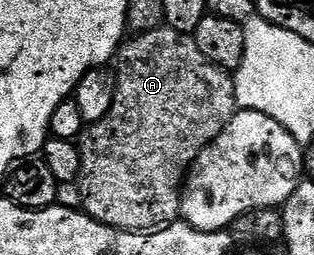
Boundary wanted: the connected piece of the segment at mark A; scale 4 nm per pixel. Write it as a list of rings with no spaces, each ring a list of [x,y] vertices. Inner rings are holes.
[[[166,26],[132,35],[114,57],[113,71],[113,106],[78,141],[81,170],[77,183],[83,199],[82,211],[121,232],[146,234],[162,230],[180,219],[181,189],[191,164],[236,114],[235,81],[228,69],[217,67],[197,50],[194,35]]]

